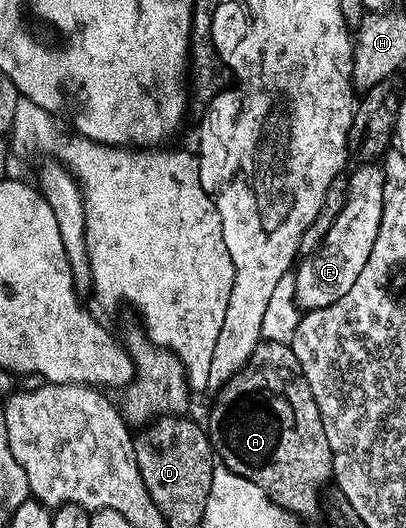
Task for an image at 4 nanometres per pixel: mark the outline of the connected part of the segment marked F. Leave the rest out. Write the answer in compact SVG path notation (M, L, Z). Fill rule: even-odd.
M361 163L358 166L347 177L344 208L327 227L320 246L306 258L304 256L295 267L295 300L303 311L330 307L336 300L346 296L371 256L380 228L380 217L383 216L383 186L386 177L377 163Z

